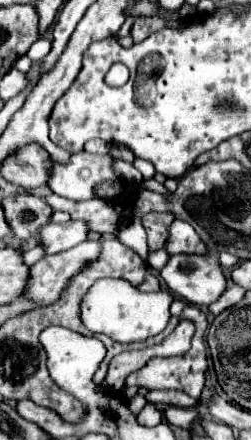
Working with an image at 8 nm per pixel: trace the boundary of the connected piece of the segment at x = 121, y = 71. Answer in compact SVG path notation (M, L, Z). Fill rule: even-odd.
M121 63L114 64L105 76L105 82L109 86L119 87L129 79L129 70Z

